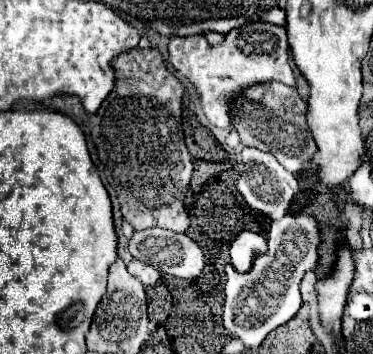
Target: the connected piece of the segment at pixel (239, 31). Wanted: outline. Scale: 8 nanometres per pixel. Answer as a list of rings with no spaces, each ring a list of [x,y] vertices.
[[[249,22],[245,26],[233,28],[225,34],[221,44],[209,46],[207,38],[201,34],[181,38],[173,36],[169,42],[169,60],[175,70],[185,76],[197,88],[201,108],[211,124],[219,128],[227,128],[231,124],[229,106],[233,96],[237,96],[245,86],[257,82],[283,82],[287,86],[295,86],[295,78],[289,66],[289,44],[287,32],[283,26],[267,24],[267,22]]]

